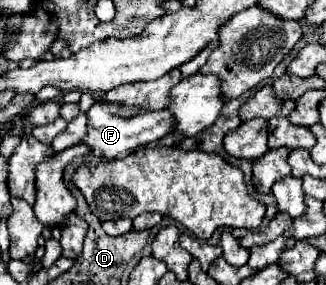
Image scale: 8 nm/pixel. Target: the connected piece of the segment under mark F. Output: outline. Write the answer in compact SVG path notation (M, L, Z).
M94 103L88 111L88 135L82 139L82 143L88 143L92 147L92 155L96 157L124 157L132 151L136 151L140 145L158 141L172 133L176 129L176 119L170 109L160 109L160 111L140 111L138 115L124 117L120 115L122 103Z

